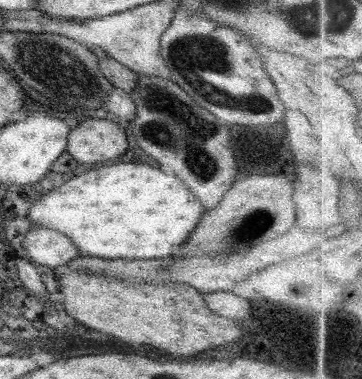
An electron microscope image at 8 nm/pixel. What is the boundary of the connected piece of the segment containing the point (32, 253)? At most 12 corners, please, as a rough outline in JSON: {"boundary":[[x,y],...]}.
{"boundary":[[32,229],[24,247],[32,261],[52,269],[81,255],[68,237]]}

